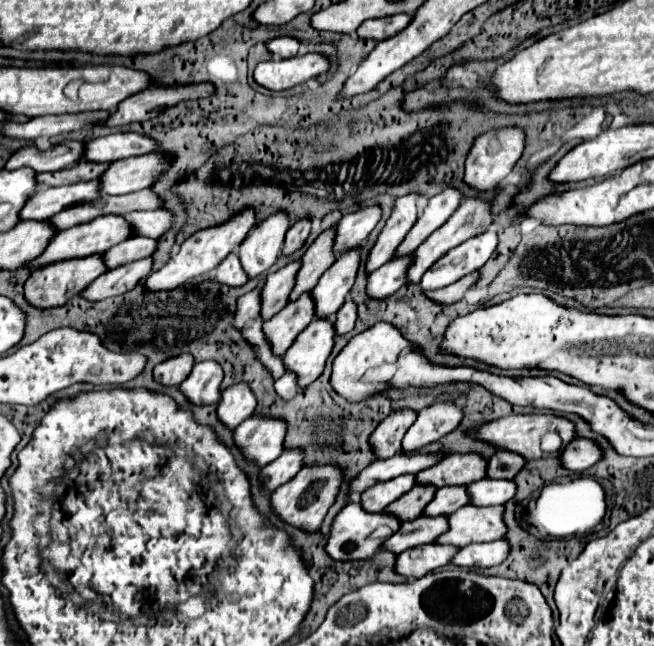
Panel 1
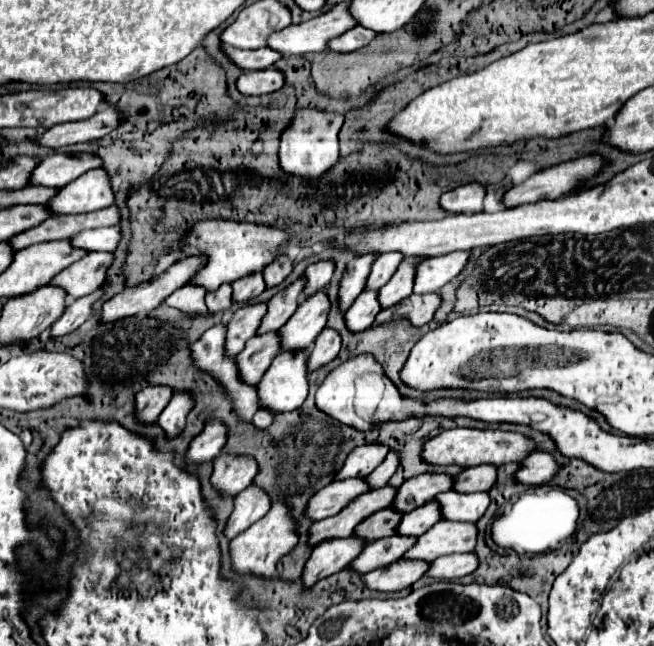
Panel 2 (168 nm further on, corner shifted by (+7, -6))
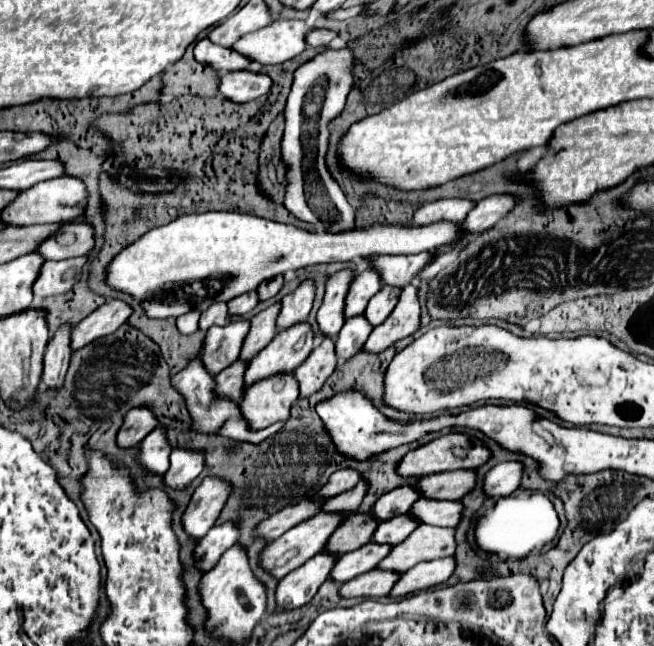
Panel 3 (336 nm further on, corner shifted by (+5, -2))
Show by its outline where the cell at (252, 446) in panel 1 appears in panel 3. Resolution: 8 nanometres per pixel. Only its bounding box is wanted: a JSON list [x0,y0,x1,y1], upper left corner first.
[181,478,227,540]

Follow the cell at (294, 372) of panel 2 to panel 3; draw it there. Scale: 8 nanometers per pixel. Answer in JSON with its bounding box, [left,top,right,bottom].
[239,376,299,430]

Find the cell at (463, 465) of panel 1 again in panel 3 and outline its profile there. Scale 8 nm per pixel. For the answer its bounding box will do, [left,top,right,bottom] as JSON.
[371,486,419,522]

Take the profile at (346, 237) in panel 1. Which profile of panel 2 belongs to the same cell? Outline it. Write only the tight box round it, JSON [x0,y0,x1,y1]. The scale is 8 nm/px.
[301,260,335,300]

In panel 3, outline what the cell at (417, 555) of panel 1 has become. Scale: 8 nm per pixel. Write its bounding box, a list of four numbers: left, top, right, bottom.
[339,570,399,598]

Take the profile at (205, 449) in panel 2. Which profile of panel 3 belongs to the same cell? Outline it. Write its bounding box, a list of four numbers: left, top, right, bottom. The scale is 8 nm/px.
[163,450,203,490]

